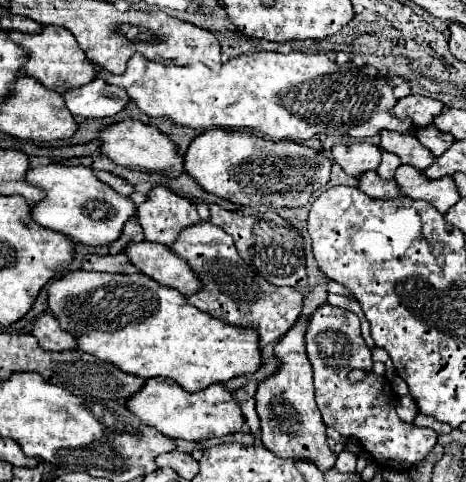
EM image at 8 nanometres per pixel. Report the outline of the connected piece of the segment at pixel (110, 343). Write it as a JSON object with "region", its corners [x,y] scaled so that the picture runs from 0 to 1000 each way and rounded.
{"region":[[[161,562],[105,595],[105,641],[127,662],[135,683],[191,683],[182,695],[161,695],[170,724],[208,737],[212,745],[234,745],[251,753],[260,770],[285,778],[320,782],[363,782],[376,786],[397,811],[431,811],[461,795],[487,795],[500,782],[539,778],[560,761],[560,720],[547,683],[504,678],[453,658],[406,633],[397,612],[380,608],[371,595],[333,587],[315,571],[238,571],[204,562]]]}

